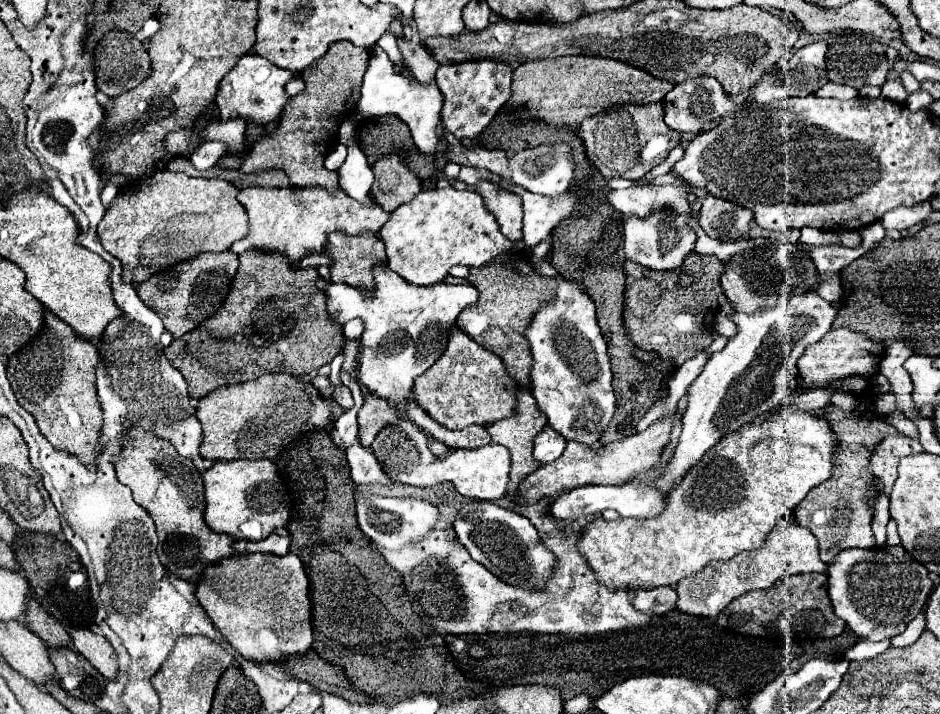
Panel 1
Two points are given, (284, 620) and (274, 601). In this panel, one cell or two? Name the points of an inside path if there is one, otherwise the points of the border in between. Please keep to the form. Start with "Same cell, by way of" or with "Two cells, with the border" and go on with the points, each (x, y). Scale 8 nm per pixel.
Same cell, by way of (286, 607)

